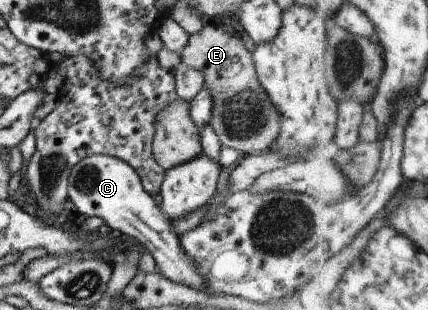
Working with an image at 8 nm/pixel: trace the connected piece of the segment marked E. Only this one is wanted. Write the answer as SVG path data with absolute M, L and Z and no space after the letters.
M209 22L201 31L189 37L185 48L179 54L181 62L203 75L204 88L209 89L212 94L210 123L223 147L235 148L242 155L256 155L274 146L280 133L282 116L259 82L252 54L245 48L241 37L233 36L215 23Z

